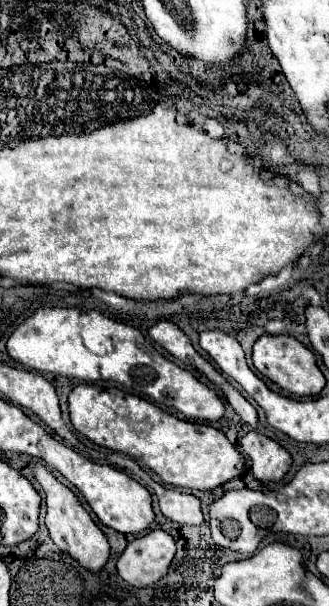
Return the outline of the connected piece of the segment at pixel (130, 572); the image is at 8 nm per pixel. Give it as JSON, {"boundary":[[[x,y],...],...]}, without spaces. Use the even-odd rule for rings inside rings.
{"boundary":[[[154,529],[128,543],[116,569],[124,581],[134,587],[150,587],[160,581],[176,555],[176,543],[170,533]]]}

